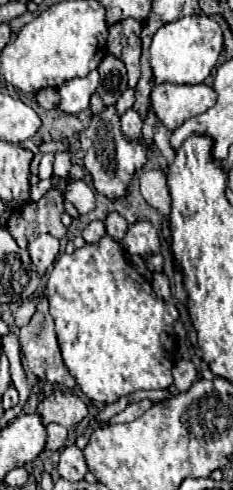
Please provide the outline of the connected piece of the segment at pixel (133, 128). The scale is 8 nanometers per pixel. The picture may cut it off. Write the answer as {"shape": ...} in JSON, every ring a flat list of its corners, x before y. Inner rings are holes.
{"shape":[[129,108,123,116,121,116,121,130,127,138,139,138,141,136,141,126,143,126,143,118,137,110]]}

